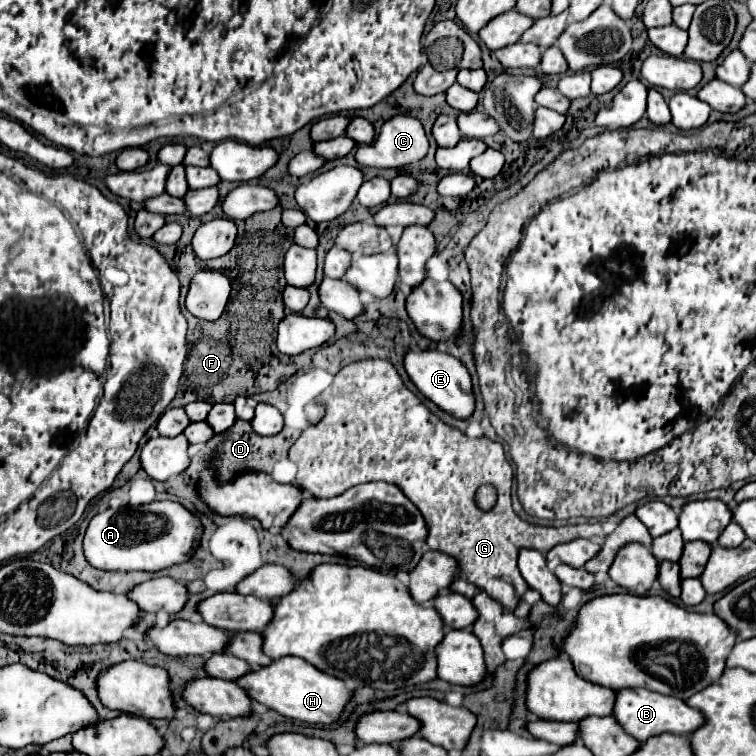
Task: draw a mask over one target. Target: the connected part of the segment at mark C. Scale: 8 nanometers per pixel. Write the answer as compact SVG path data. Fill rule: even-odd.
M395 116L387 120L379 132L379 136L371 144L359 144L357 146L357 162L361 166L373 166L373 168L403 168L407 164L413 164L421 160L429 150L429 140L423 130L423 124L413 116Z

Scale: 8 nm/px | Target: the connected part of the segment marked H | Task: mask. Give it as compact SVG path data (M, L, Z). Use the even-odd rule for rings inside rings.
M293 656L275 660L267 668L249 672L247 676L239 678L237 684L241 688L245 688L253 700L265 704L267 708L271 708L287 718L301 720L305 724L329 726L329 724L337 722L341 718L345 706L353 698L353 690L347 688L343 680L329 676L329 674L317 670L313 664L307 664L305 660L293 658Z

